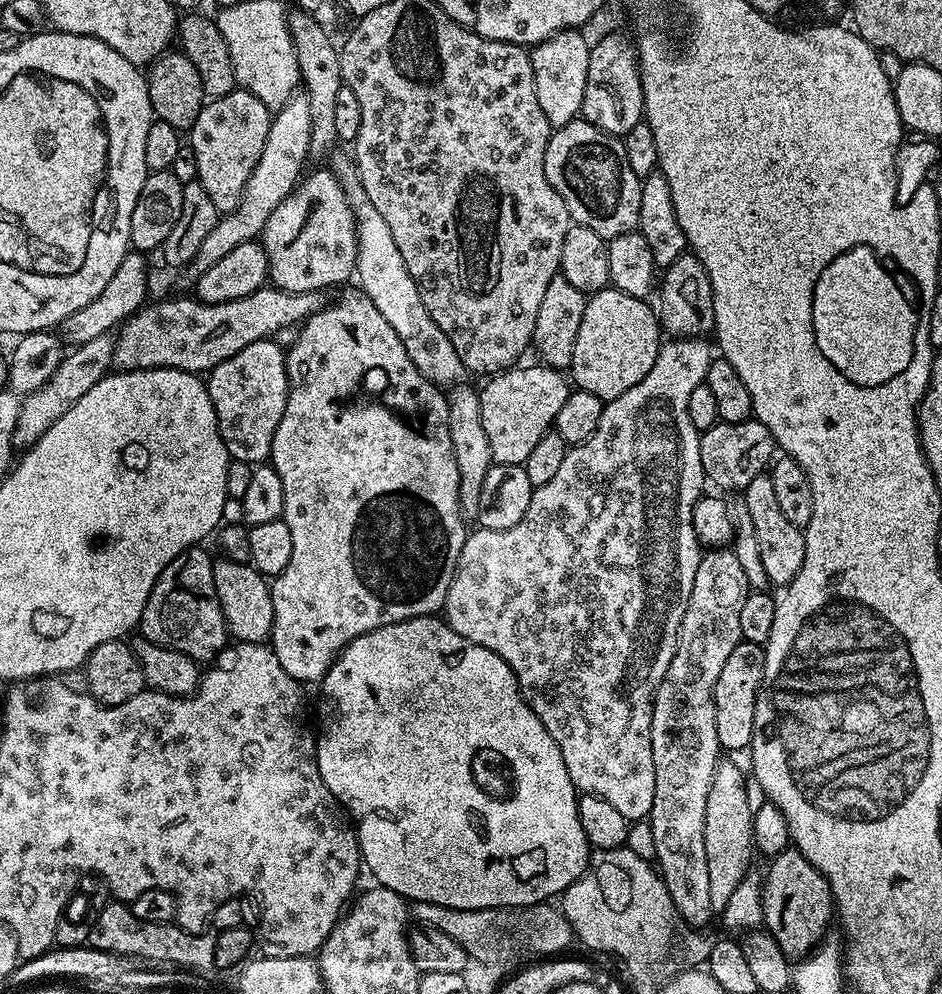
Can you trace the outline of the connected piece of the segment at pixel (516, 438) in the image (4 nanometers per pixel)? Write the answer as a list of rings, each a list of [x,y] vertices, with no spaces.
[[[535,362],[529,368],[513,366],[497,372],[479,389],[482,427],[490,442],[493,464],[524,464],[526,458],[542,442],[542,438],[555,425],[558,410],[566,403],[570,380],[563,371]]]

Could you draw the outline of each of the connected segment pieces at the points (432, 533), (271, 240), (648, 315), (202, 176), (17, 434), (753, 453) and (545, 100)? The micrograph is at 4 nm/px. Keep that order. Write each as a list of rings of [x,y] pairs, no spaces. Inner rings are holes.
[[[362,291],[344,292],[337,304],[331,304],[304,321],[297,331],[301,332],[297,334],[292,349],[287,349],[284,365],[288,371],[288,401],[282,414],[282,422],[278,422],[278,430],[274,430],[270,457],[272,469],[276,471],[278,478],[282,478],[282,494],[286,494],[282,518],[286,526],[290,526],[290,539],[294,549],[290,554],[290,562],[286,562],[286,570],[282,570],[282,574],[274,577],[270,584],[274,602],[270,647],[278,662],[282,662],[282,670],[286,670],[290,678],[305,685],[312,684],[315,680],[316,683],[323,681],[332,663],[340,657],[340,651],[354,642],[354,638],[387,624],[439,613],[448,597],[450,582],[454,578],[466,535],[466,521],[460,513],[458,498],[458,462],[454,462],[454,450],[450,442],[445,393],[414,366],[406,354],[403,342],[394,332],[394,327],[386,322],[375,308],[374,302]]]
[[[324,166],[316,173],[305,175],[296,189],[270,214],[263,232],[258,237],[264,245],[268,263],[268,280],[284,292],[319,292],[329,290],[335,284],[344,284],[352,280],[356,271],[358,238],[356,237],[356,216],[352,213],[350,203],[339,178],[331,167]]]
[[[606,287],[601,292],[593,292],[587,297],[585,313],[578,328],[577,337],[574,338],[574,350],[570,367],[570,380],[579,391],[594,394],[602,401],[618,398],[618,394],[626,394],[630,386],[638,386],[646,374],[650,374],[650,366],[660,353],[662,343],[662,325],[657,313],[648,305],[647,299],[631,296],[614,287]]]
[[[234,90],[225,96],[209,99],[190,129],[190,147],[198,162],[196,179],[200,181],[217,213],[233,212],[240,204],[242,190],[262,158],[262,146],[266,146],[273,113],[254,94]]]
[[[111,335],[90,338],[90,342],[77,345],[60,361],[58,370],[50,380],[38,390],[21,399],[18,422],[15,423],[12,444],[15,449],[27,450],[32,447],[50,428],[54,421],[62,416],[90,387],[104,376],[109,375],[114,364],[114,340]],[[109,367],[109,368],[108,368]]]
[[[749,418],[737,424],[718,422],[700,437],[702,470],[709,485],[742,490],[754,482],[771,465],[774,459],[774,441],[770,430],[762,422]]]
[[[580,30],[555,32],[541,44],[531,49],[534,66],[534,90],[538,94],[538,106],[546,114],[553,129],[566,126],[566,122],[580,116],[582,94],[586,94],[586,70],[590,70],[590,40]]]

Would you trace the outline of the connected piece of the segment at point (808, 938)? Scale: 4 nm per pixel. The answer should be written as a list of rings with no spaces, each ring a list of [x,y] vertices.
[[[795,846],[771,857],[768,873],[762,876],[760,894],[763,927],[782,946],[782,954],[796,962],[808,956],[825,939],[828,923],[834,920],[834,901],[830,882]]]

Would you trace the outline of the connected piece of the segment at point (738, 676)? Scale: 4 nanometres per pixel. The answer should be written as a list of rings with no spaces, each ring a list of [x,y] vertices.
[[[742,640],[730,653],[721,677],[714,686],[714,721],[718,742],[725,753],[740,752],[749,747],[754,734],[754,706],[764,677],[764,649],[761,645]]]

